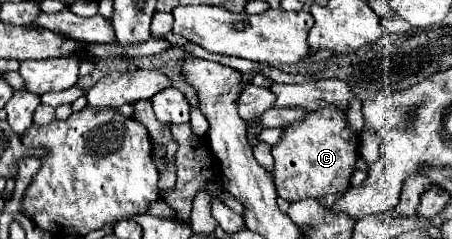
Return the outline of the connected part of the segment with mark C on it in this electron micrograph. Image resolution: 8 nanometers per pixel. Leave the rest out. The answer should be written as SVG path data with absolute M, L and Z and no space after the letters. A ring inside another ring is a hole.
M325 107L313 111L307 119L285 127L283 139L273 147L273 179L277 195L289 203L297 203L307 197L325 197L349 189L349 175L355 169L359 137L349 129L343 111L337 107ZM353 135L353 143L349 139Z

